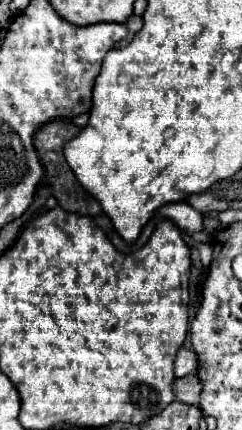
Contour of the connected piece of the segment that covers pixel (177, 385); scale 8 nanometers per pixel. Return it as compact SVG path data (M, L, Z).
M196 372L174 380L174 394L176 394L176 400L180 400L180 402L188 402L188 404L198 406L200 390L202 390L202 386L196 378Z

